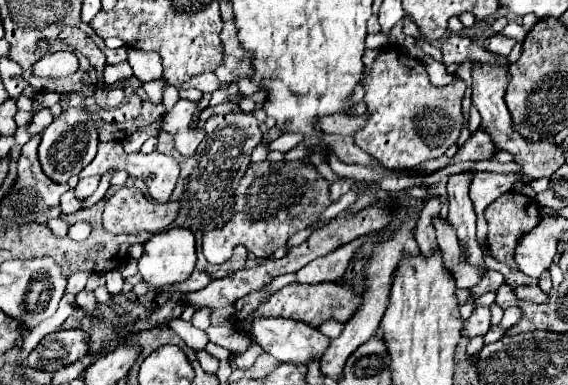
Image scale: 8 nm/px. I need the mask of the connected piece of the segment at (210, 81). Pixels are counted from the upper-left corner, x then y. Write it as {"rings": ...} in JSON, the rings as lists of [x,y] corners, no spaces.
{"rings":[[[214,72],[203,73],[202,75],[193,77],[189,82],[183,83],[179,89],[188,90],[195,88],[203,93],[214,92],[221,88],[219,80]]]}

